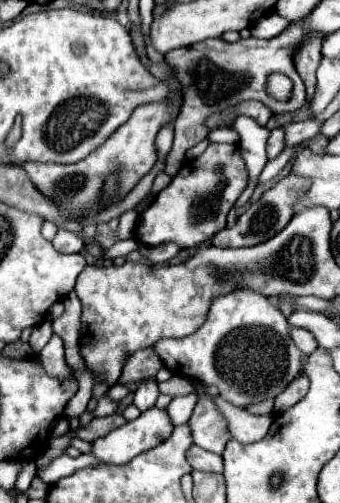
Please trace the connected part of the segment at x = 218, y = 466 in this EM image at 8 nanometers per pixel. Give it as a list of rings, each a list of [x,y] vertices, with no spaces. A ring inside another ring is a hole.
[[[192,445],[186,453],[188,463],[192,465],[192,469],[198,471],[210,471],[210,473],[222,473],[222,457],[210,451],[204,451],[198,445]]]

